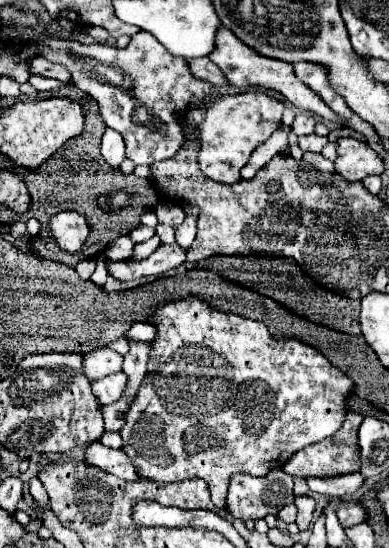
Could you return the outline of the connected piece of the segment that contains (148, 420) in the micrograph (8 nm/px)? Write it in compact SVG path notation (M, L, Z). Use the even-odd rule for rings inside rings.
M189 296L183 300L175 300L171 304L165 304L161 308L155 310L155 314L151 314L147 318L149 324L153 324L157 330L155 340L151 342L151 356L149 356L149 364L147 364L147 376L139 388L139 396L135 398L135 402L131 404L131 410L127 414L125 426L119 430L121 438L123 438L123 452L131 458L131 462L137 468L137 474L141 478L147 480L159 480L159 482L181 482L185 478L201 478L207 482L213 504L217 508L225 508L225 500L227 500L227 480L235 474L235 472L247 472L251 476L263 476L273 468L281 468L295 452L299 452L301 448L321 442L329 436L333 436L343 420L345 420L345 412L347 412L347 404L345 398L351 394L351 378L347 378L339 368L335 368L321 352L317 352L315 348L299 342L299 340L275 340L267 326L237 314L227 314L227 312L219 312L215 308L211 308L205 300L197 298L197 296Z

